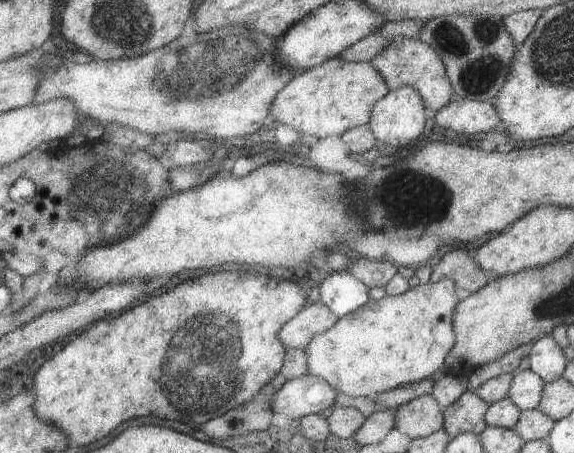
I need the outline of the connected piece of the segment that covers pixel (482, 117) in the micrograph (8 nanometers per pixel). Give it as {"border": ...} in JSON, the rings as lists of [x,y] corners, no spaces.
{"border":[[[454,96],[433,118],[438,126],[458,134],[482,134],[492,131],[500,123],[492,101],[471,101]]]}

